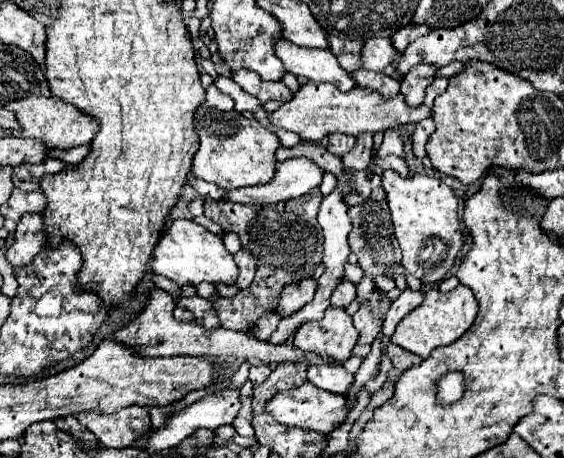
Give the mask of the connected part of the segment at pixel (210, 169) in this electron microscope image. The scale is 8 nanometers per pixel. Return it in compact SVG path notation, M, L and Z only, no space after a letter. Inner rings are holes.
M198 108L194 112L194 130L200 144L192 162L192 174L196 178L214 182L224 190L234 190L242 186L266 184L274 176L274 152L278 150L280 142L254 118L248 120L236 110L224 112L216 108Z

